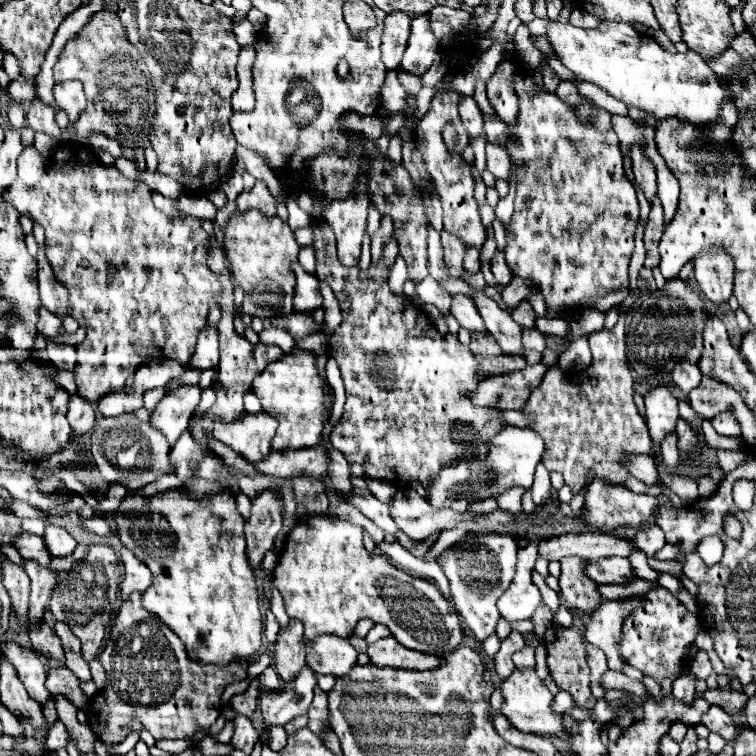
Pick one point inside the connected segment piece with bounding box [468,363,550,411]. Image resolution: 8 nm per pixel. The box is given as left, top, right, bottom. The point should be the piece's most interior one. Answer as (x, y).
(510, 391)

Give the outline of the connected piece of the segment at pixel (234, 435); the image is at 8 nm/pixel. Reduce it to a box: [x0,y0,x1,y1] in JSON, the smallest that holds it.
[212,413,278,463]

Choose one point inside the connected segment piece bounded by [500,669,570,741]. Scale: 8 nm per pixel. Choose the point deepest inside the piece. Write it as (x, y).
(527, 702)

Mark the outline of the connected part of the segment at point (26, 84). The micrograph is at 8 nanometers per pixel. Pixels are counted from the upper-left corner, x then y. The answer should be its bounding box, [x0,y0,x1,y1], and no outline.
[8,75,36,103]

